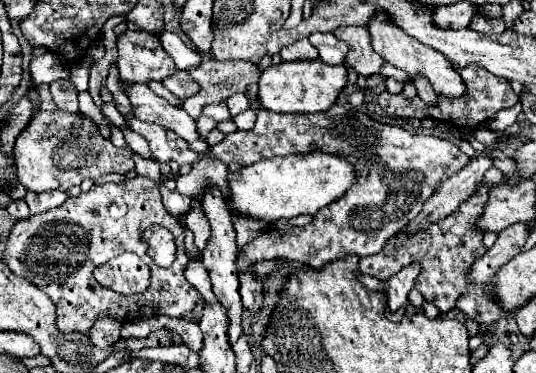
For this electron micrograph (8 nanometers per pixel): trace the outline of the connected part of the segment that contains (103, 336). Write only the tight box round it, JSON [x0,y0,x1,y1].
[88,317,122,349]

